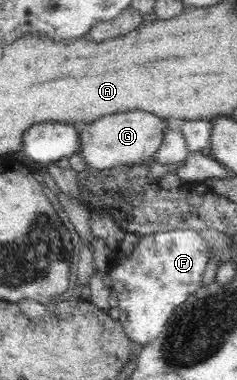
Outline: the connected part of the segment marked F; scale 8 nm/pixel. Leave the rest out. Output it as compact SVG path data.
M173 229L142 236L128 259L122 259L108 271L111 293L118 297L119 319L125 334L142 346L156 339L176 308L201 289L208 259L204 238L197 231Z

